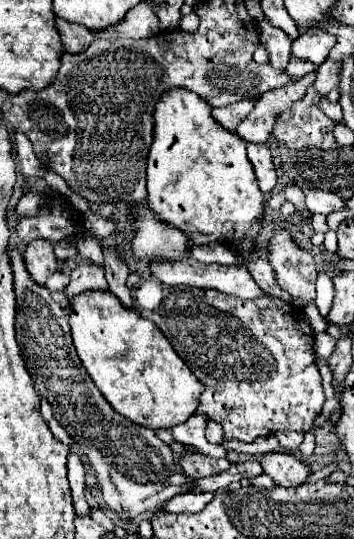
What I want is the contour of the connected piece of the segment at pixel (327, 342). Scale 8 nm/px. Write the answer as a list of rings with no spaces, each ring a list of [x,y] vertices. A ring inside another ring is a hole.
[[[315,333],[315,353],[327,361],[335,349],[335,341],[329,333]]]

